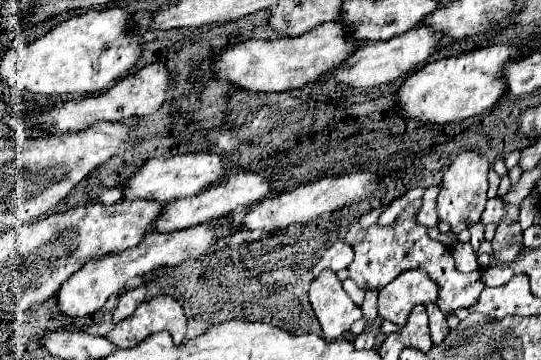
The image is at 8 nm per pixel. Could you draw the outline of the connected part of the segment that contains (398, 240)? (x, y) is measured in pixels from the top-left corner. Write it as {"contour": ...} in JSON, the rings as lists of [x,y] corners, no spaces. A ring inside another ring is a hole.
{"contour":[[[420,200],[408,204],[404,212],[388,226],[370,226],[362,230],[354,222],[346,234],[346,242],[356,252],[354,262],[348,266],[348,276],[358,284],[358,288],[370,292],[370,290],[382,290],[400,272],[408,268],[422,268],[422,270],[426,268],[426,274],[440,286],[437,305],[442,312],[452,312],[456,308],[466,308],[470,304],[476,304],[482,288],[486,288],[486,284],[482,282],[482,268],[468,274],[456,270],[450,248],[438,240],[432,240],[426,234],[426,226],[416,222],[420,204],[422,204]]]}

